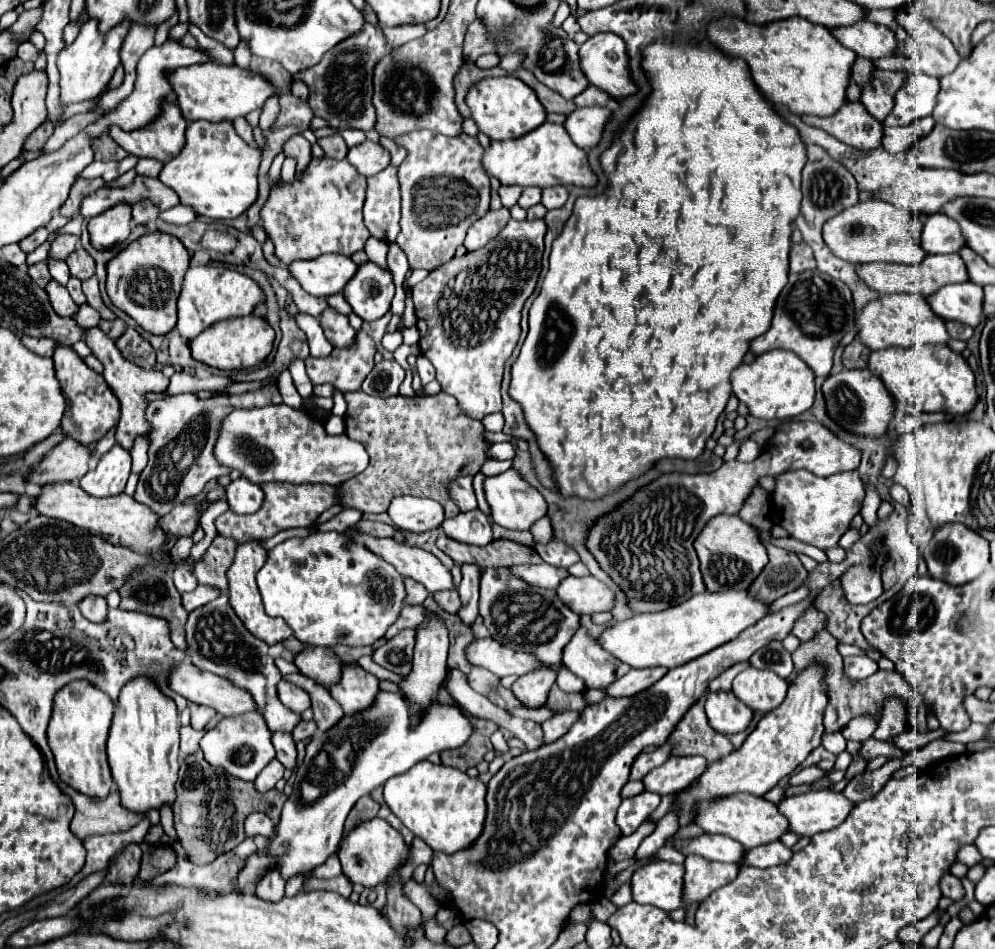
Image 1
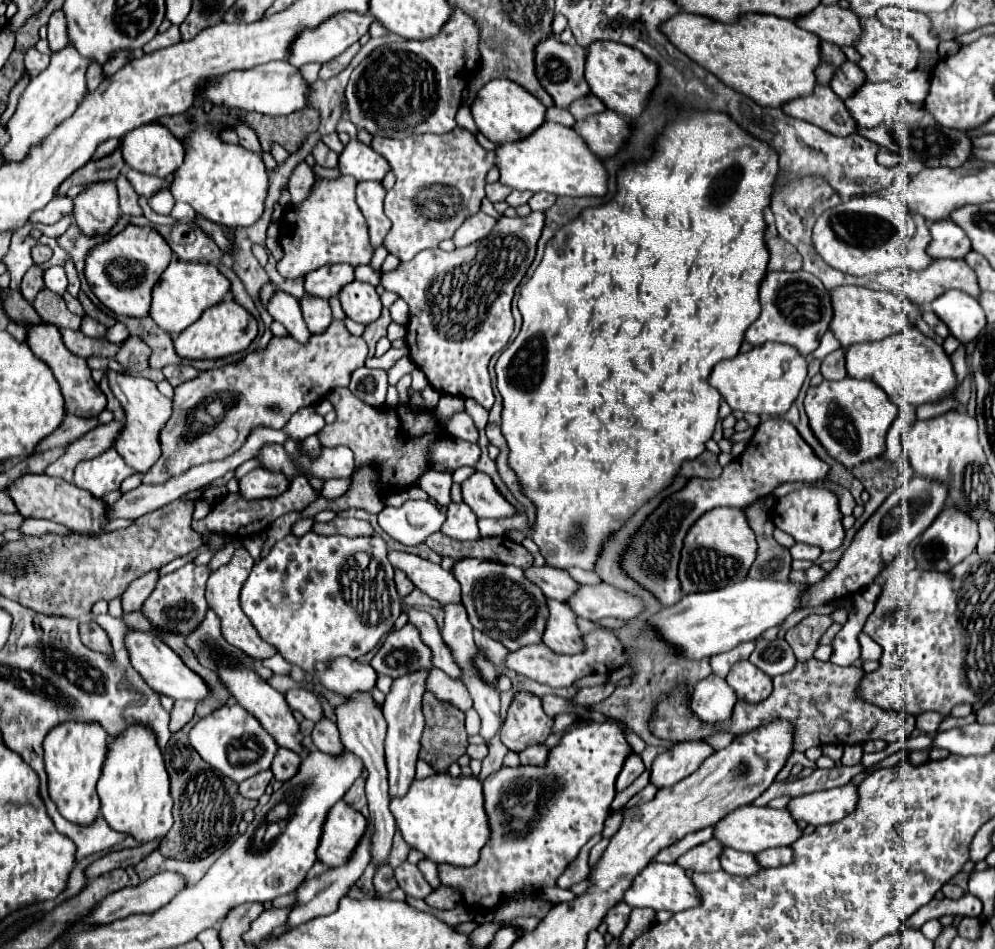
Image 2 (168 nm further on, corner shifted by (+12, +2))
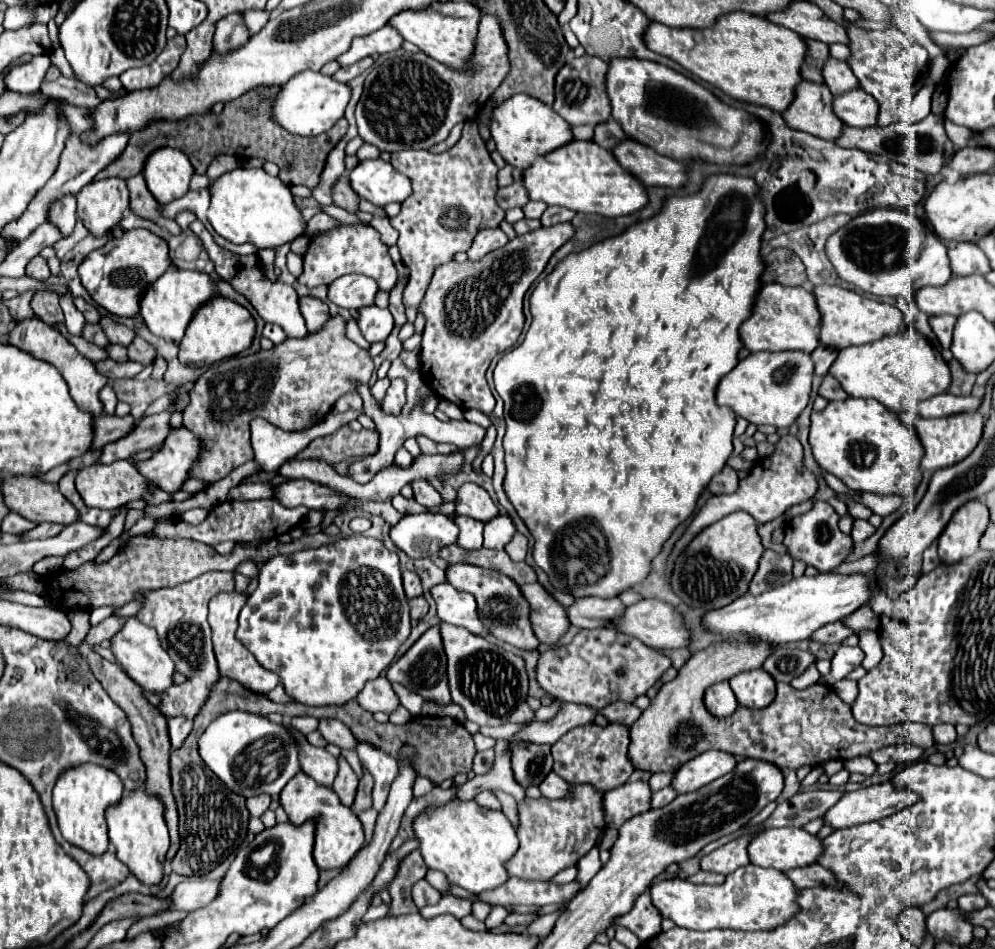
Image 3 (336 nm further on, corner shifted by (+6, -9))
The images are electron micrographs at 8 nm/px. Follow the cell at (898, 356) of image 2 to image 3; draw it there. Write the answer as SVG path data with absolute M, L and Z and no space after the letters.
M903 328L901 334L885 336L883 340L869 342L863 346L849 346L839 350L835 364L829 374L833 374L845 392L855 398L875 398L889 410L897 413L905 426L913 424L913 410L903 410L905 406L915 406L937 394L943 394L951 386L951 372L941 354L931 348L931 344L915 332L915 328Z

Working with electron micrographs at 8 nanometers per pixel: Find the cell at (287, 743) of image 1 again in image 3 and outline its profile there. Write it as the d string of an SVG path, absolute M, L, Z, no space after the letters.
M297 772L297 776L293 776L291 782L281 790L281 806L285 808L287 816L295 820L295 824L305 822L307 818L317 818L313 858L319 870L335 870L347 866L365 844L363 824L355 812L347 808L331 788L319 786L311 776L305 776L303 772Z

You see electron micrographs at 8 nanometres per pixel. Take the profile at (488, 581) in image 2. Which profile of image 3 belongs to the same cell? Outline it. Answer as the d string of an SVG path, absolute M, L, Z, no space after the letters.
M471 564L449 566L445 574L447 574L447 582L453 588L475 596L477 612L479 612L479 618L481 618L487 634L491 634L497 640L507 642L515 648L521 648L521 650L537 650L539 648L539 640L531 626L531 606L529 606L527 598L523 596L521 588L509 576L505 576L501 572L489 572L485 568L471 566Z

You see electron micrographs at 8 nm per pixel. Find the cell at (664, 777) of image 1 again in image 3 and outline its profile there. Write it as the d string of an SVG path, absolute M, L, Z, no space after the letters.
M709 750L701 756L695 756L693 760L685 762L681 768L675 770L671 786L677 794L687 794L693 790L699 790L701 786L717 780L719 776L731 772L735 768L735 758L725 752Z

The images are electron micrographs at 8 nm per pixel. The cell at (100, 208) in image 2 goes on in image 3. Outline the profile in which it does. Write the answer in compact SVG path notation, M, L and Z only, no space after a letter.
M107 178L107 180L91 182L77 194L77 216L93 236L105 236L113 226L121 222L123 212L127 208L129 208L129 190L127 190L125 180L121 178Z

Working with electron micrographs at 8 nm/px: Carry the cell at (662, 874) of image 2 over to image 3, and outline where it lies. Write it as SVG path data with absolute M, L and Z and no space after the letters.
M747 864L743 868L737 868L733 874L727 876L727 880L721 886L699 886L693 882L687 882L683 878L665 878L649 888L653 906L661 912L663 918L671 918L677 926L691 928L691 930L711 930L711 928L735 928L735 930L771 930L785 920L789 920L797 912L795 894L797 888L793 882L773 868L761 868Z

